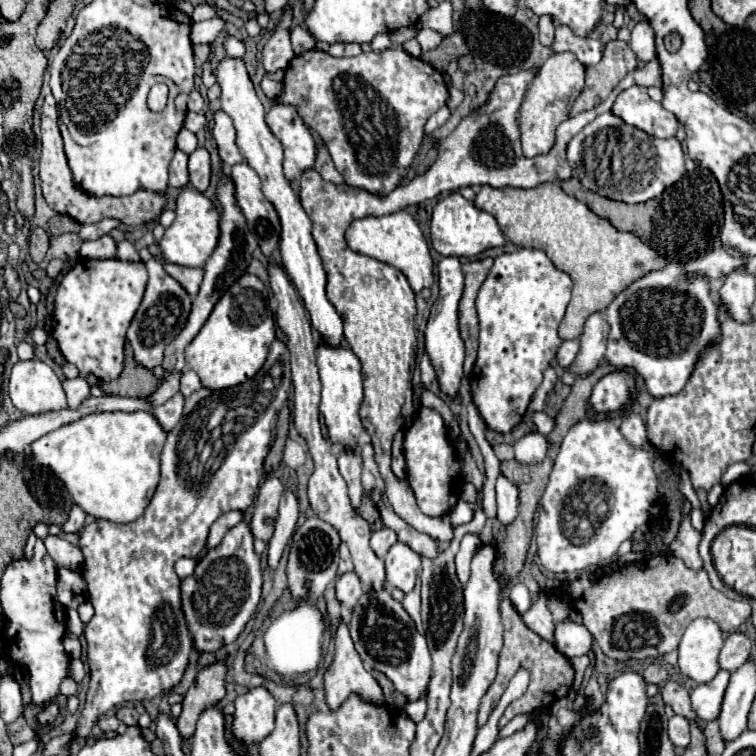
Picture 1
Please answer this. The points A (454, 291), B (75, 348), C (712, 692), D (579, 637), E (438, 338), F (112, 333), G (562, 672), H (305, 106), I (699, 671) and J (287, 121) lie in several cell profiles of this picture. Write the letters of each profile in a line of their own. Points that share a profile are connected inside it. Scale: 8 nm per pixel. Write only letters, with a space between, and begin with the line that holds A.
A E
B F
C
D
G
H
I
J

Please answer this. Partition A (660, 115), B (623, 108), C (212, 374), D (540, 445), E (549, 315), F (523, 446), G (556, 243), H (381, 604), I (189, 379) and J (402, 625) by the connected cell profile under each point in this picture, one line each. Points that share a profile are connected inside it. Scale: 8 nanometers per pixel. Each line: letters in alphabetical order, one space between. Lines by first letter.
A B
C
D F
E
G
H J
I

